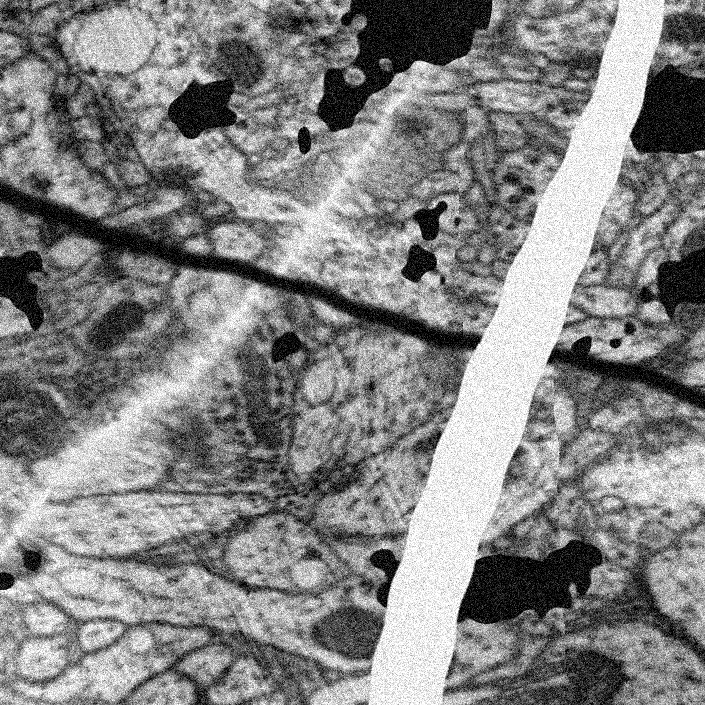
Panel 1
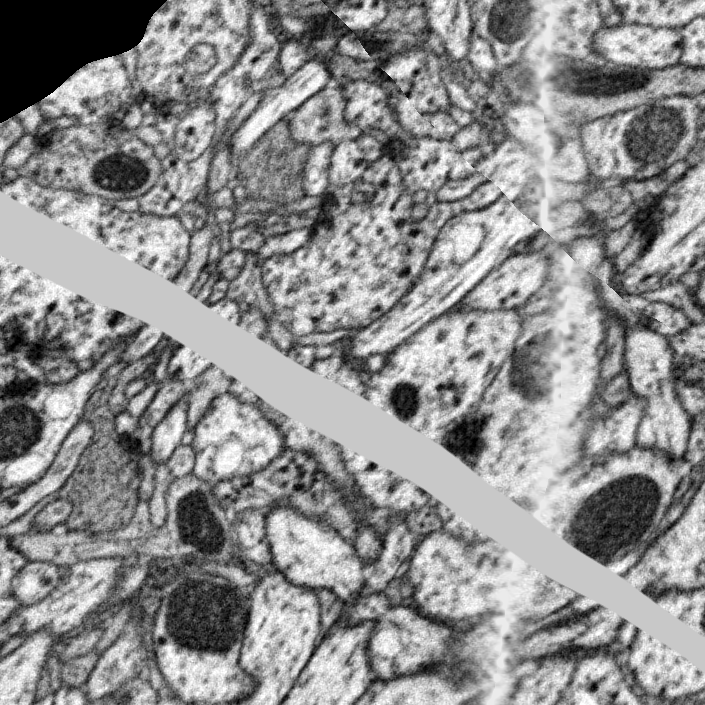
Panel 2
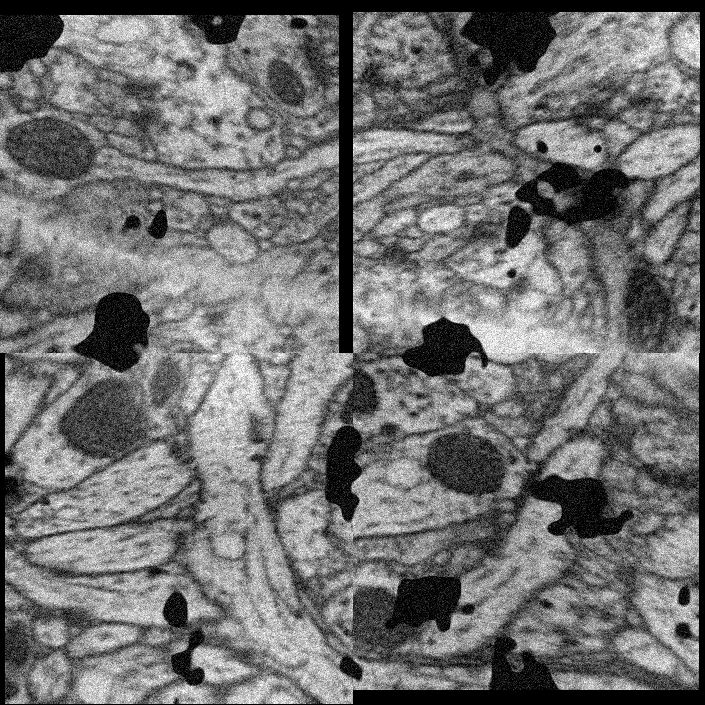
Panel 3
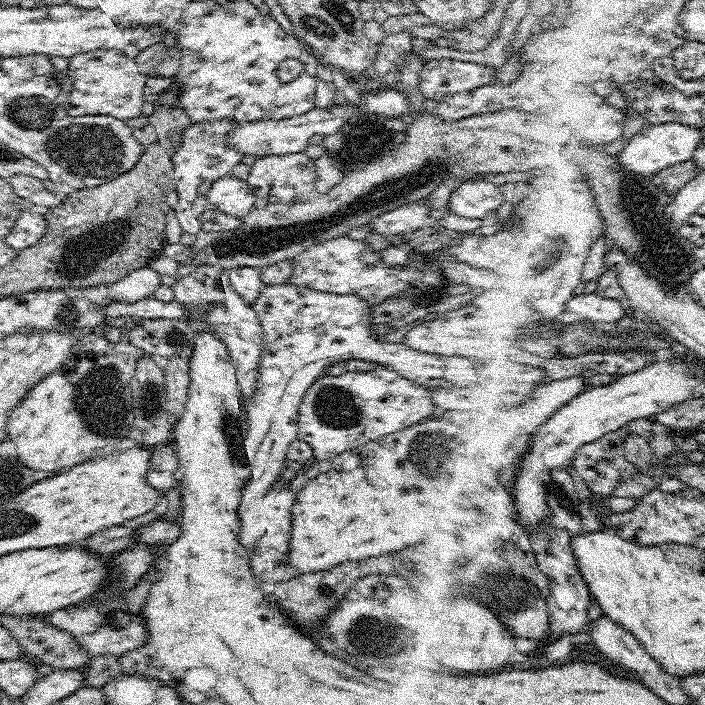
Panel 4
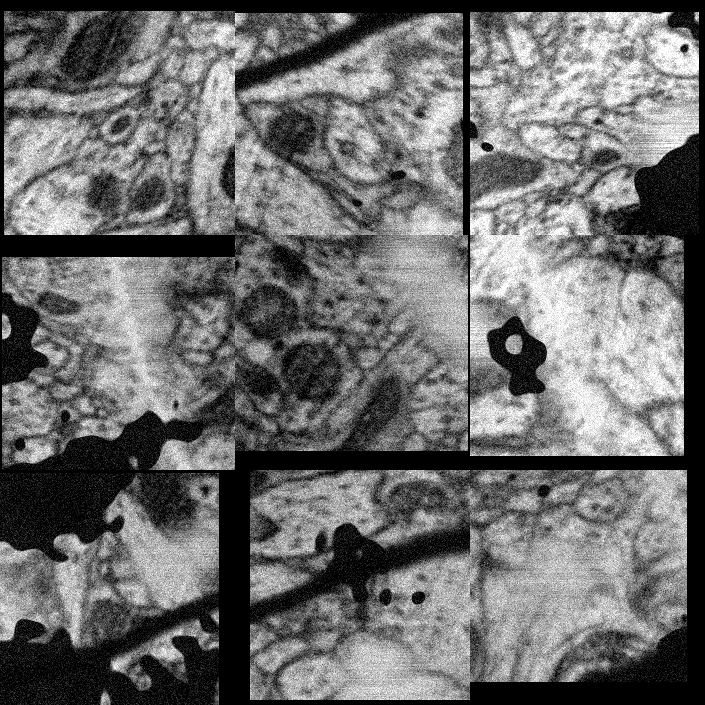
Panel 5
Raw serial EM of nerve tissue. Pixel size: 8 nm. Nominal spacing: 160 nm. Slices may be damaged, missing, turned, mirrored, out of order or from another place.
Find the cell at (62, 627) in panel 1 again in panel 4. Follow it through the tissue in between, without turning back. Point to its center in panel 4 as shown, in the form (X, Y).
(16, 677)

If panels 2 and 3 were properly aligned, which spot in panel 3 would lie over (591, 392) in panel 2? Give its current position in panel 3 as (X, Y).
(458, 525)

